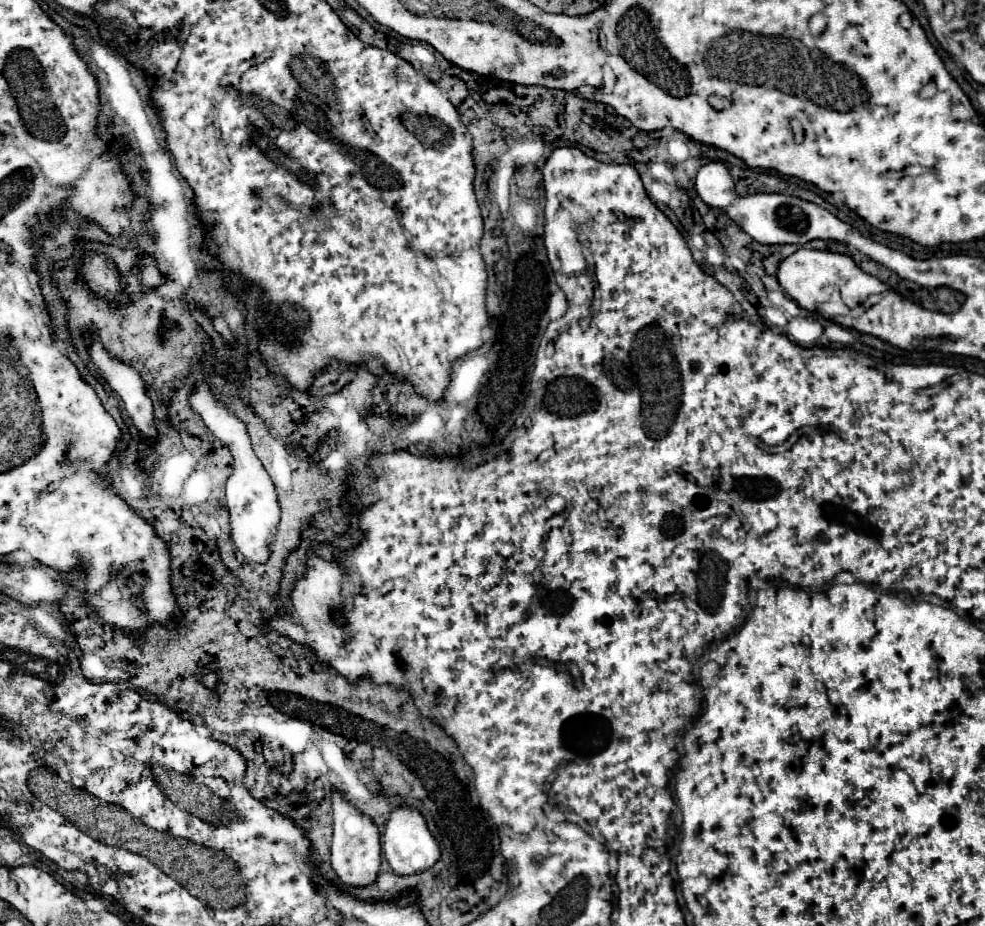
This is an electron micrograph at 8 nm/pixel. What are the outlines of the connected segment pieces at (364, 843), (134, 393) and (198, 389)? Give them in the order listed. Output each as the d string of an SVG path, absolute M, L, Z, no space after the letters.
M333 791L333 813L335 813L335 835L331 845L331 869L337 879L347 887L367 887L377 879L379 863L381 863L381 847L379 847L379 829L375 823L355 809L351 803L343 799L339 791Z
M91 335L89 353L93 357L99 375L103 375L109 387L121 397L139 433L145 439L153 439L157 433L153 427L153 403L147 395L141 375L129 365L121 363L119 359L111 359L111 355L103 349L103 345L97 341L95 335Z
M205 381L195 383L191 395L189 395L189 405L193 413L199 415L201 423L225 443L225 447L233 455L233 472L228 478L225 486L226 505L231 513L231 538L239 552L255 563L265 563L269 557L269 547L266 545L266 538L269 534L275 534L280 522L281 511L277 499L275 486L264 469L257 455L253 453L251 439L247 433L247 425L233 415L223 401L213 397L211 385Z

